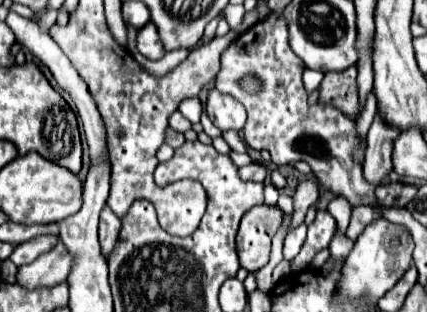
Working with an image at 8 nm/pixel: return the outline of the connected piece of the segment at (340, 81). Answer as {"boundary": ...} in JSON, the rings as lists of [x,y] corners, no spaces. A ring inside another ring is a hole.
{"boundary":[[[349,67],[339,73],[325,73],[319,85],[319,103],[329,103],[351,119],[359,117],[361,103],[355,79],[357,79],[355,67]]]}

